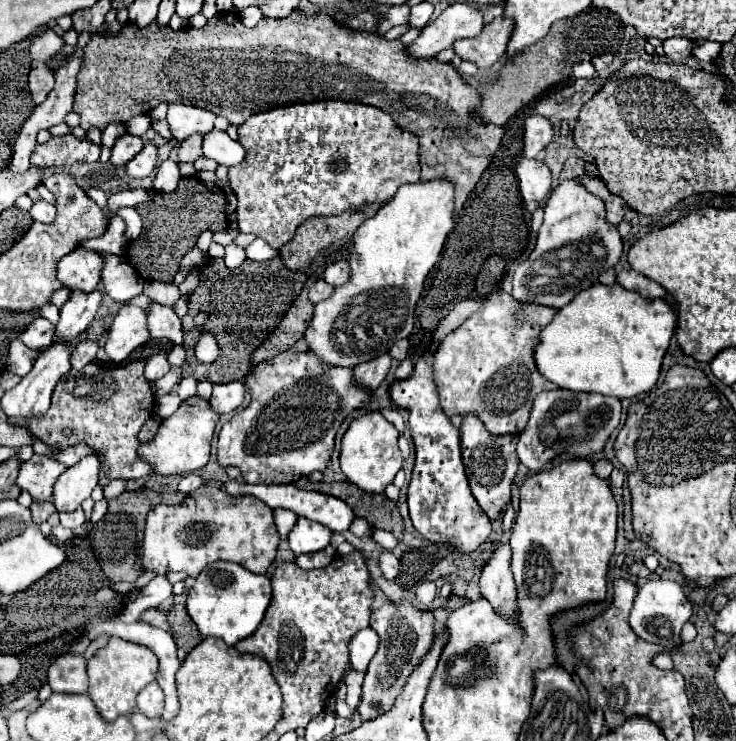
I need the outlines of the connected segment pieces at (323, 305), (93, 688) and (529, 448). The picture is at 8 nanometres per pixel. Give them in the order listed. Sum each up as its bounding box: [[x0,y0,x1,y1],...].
[[306,182,454,366],[85,638,158,722],[516,390,620,472]]

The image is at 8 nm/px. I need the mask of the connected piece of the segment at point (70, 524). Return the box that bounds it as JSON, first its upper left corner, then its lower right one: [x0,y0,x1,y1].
[60,508,84,528]

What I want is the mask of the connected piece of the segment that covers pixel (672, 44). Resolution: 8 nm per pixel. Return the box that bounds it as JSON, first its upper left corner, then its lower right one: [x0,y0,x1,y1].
[662,38,692,62]

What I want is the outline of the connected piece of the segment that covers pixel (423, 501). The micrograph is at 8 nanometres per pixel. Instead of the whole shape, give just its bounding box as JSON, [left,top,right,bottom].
[390,354,492,554]

